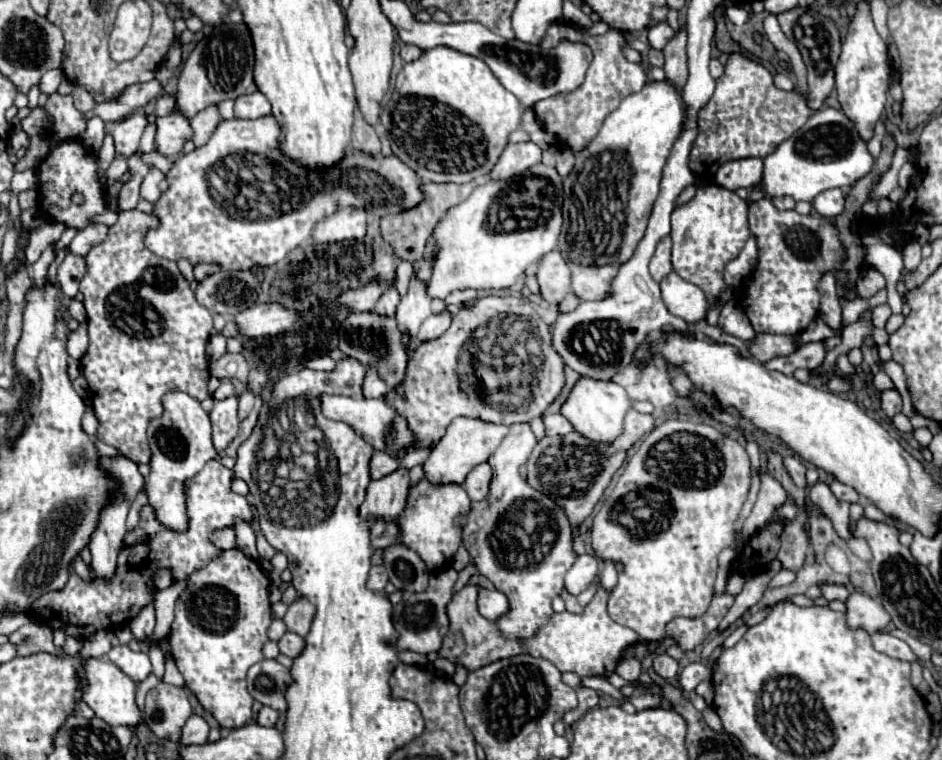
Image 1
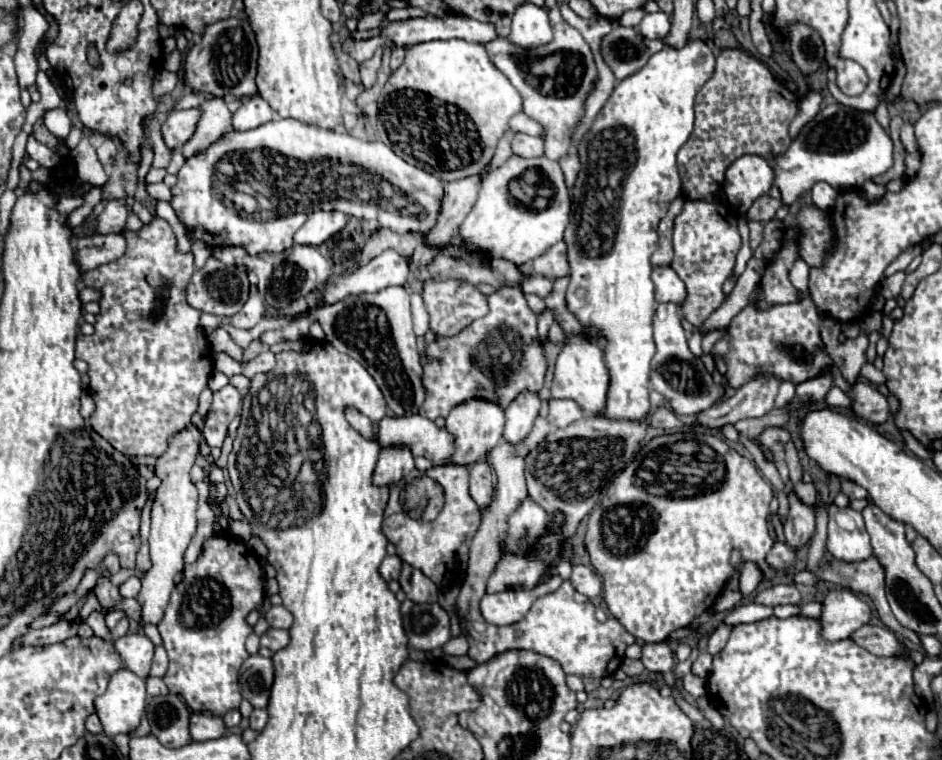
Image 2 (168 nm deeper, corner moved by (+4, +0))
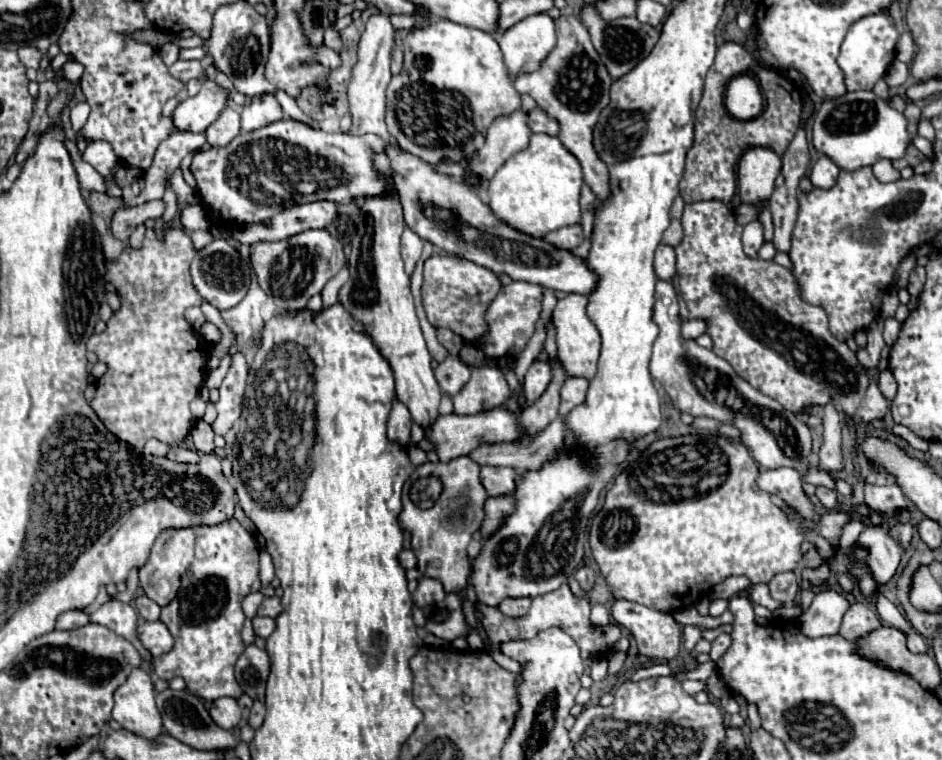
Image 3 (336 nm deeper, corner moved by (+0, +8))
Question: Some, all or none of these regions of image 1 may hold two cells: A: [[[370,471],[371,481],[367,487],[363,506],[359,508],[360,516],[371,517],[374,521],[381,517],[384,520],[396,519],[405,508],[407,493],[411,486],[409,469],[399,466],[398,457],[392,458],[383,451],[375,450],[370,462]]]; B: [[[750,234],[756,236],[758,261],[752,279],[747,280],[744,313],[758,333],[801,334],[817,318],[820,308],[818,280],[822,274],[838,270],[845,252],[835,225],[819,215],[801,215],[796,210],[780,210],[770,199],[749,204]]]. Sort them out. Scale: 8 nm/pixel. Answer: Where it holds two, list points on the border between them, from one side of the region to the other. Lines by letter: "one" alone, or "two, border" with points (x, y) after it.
A: two, border (399, 467), (380, 478), (371, 480)
B: one

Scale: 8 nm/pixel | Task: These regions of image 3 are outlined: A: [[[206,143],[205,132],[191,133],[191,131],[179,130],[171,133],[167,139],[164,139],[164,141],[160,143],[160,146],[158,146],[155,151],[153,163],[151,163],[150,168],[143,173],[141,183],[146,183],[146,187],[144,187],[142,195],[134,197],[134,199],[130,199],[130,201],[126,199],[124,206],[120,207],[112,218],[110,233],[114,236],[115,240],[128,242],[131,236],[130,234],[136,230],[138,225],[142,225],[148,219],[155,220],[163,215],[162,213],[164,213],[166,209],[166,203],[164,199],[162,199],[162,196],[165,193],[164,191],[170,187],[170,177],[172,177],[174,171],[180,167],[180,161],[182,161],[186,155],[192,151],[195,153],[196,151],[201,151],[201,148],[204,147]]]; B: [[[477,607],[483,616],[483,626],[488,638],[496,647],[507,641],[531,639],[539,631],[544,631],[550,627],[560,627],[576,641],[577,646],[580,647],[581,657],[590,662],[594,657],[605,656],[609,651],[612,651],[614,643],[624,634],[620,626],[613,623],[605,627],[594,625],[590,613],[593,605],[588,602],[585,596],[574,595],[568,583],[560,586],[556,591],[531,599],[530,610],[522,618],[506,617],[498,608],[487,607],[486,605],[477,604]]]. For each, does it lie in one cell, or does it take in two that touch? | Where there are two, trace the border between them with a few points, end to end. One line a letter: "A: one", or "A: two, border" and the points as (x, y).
A: two, border (161, 199), (155, 198), (132, 206), (124, 204)
B: one

